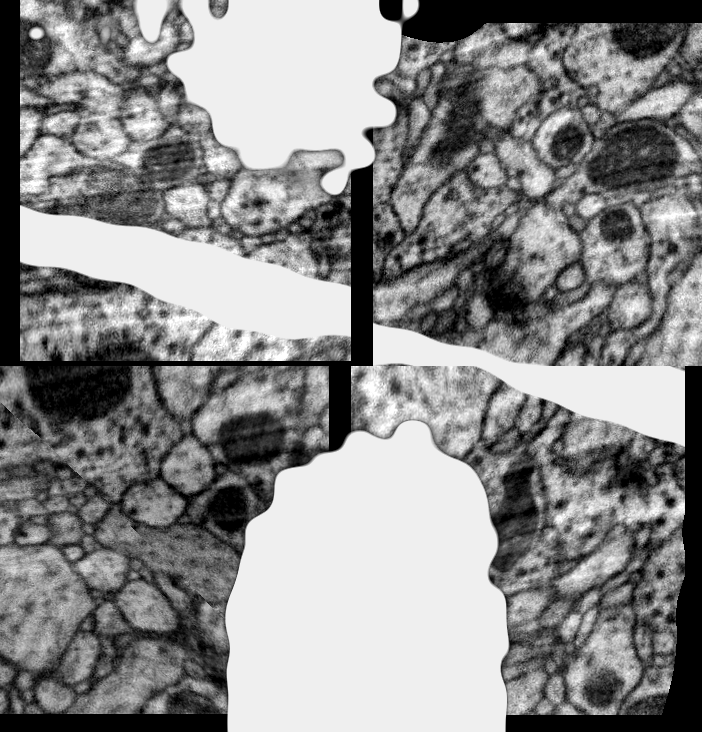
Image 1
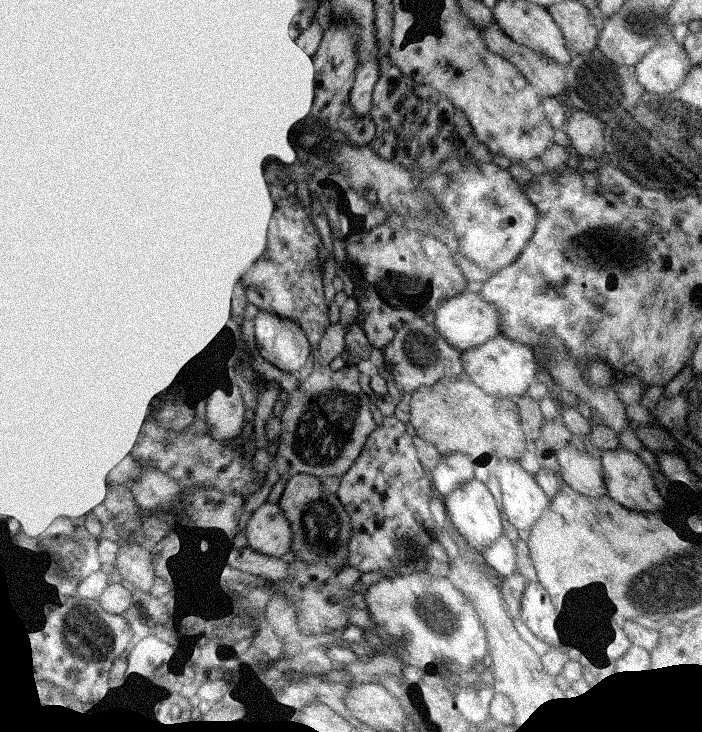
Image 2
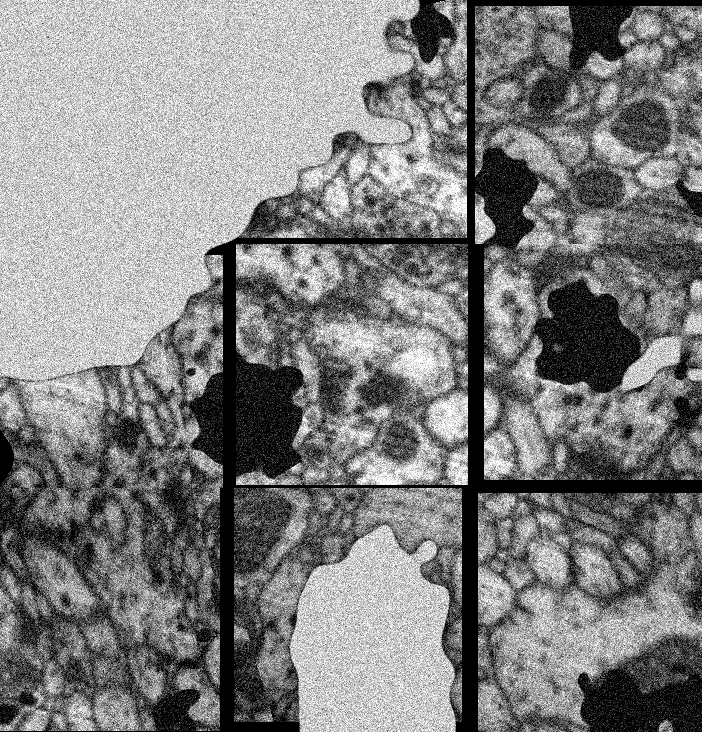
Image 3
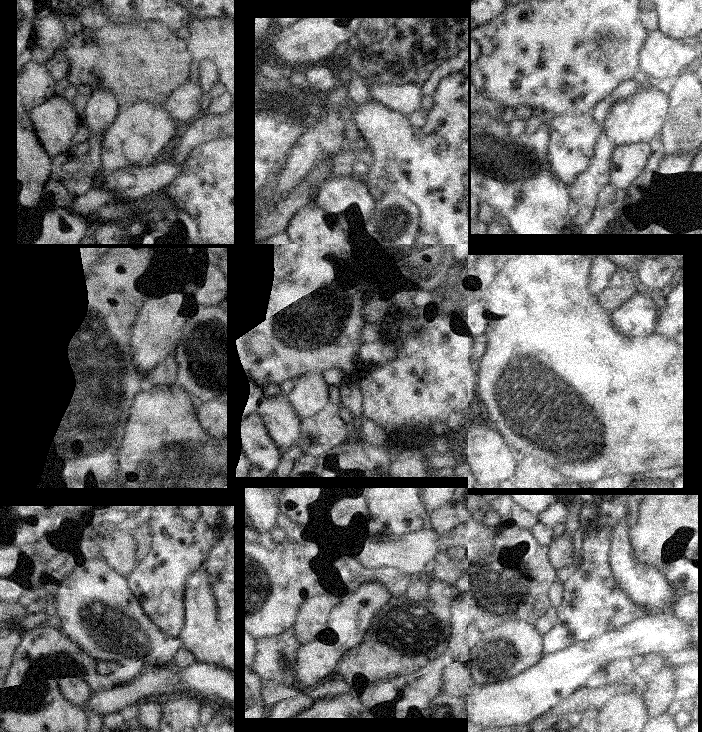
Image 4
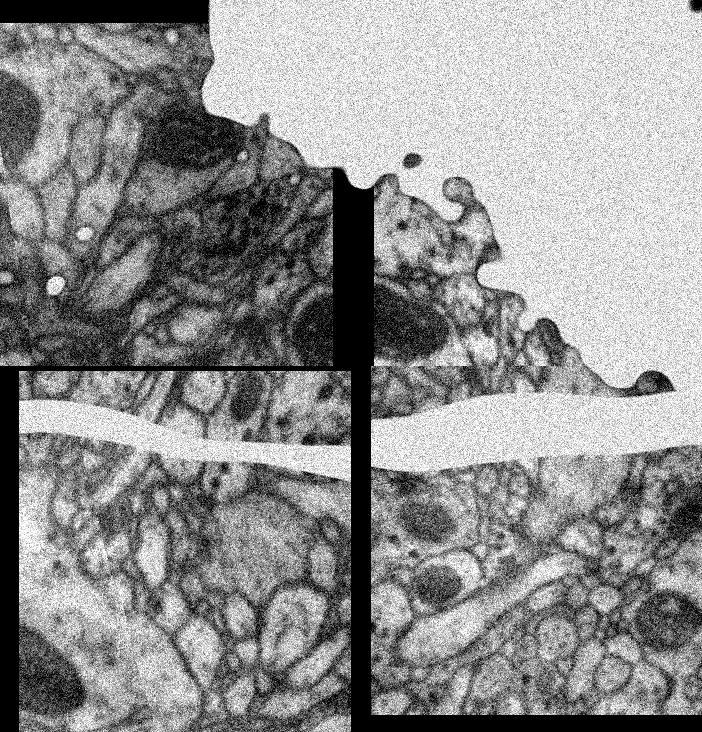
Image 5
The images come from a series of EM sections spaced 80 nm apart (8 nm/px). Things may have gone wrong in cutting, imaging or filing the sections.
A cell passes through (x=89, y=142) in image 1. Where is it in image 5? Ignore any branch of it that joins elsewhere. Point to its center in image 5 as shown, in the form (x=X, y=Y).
(x=20, y=212)

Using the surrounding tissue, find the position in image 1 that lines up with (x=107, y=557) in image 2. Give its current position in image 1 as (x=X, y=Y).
(x=550, y=688)

